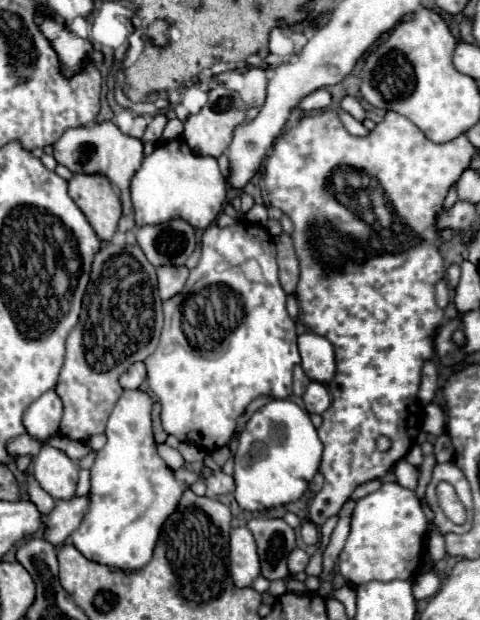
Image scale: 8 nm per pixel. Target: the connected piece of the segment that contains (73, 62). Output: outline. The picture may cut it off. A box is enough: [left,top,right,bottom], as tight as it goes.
[38,18,102,76]

